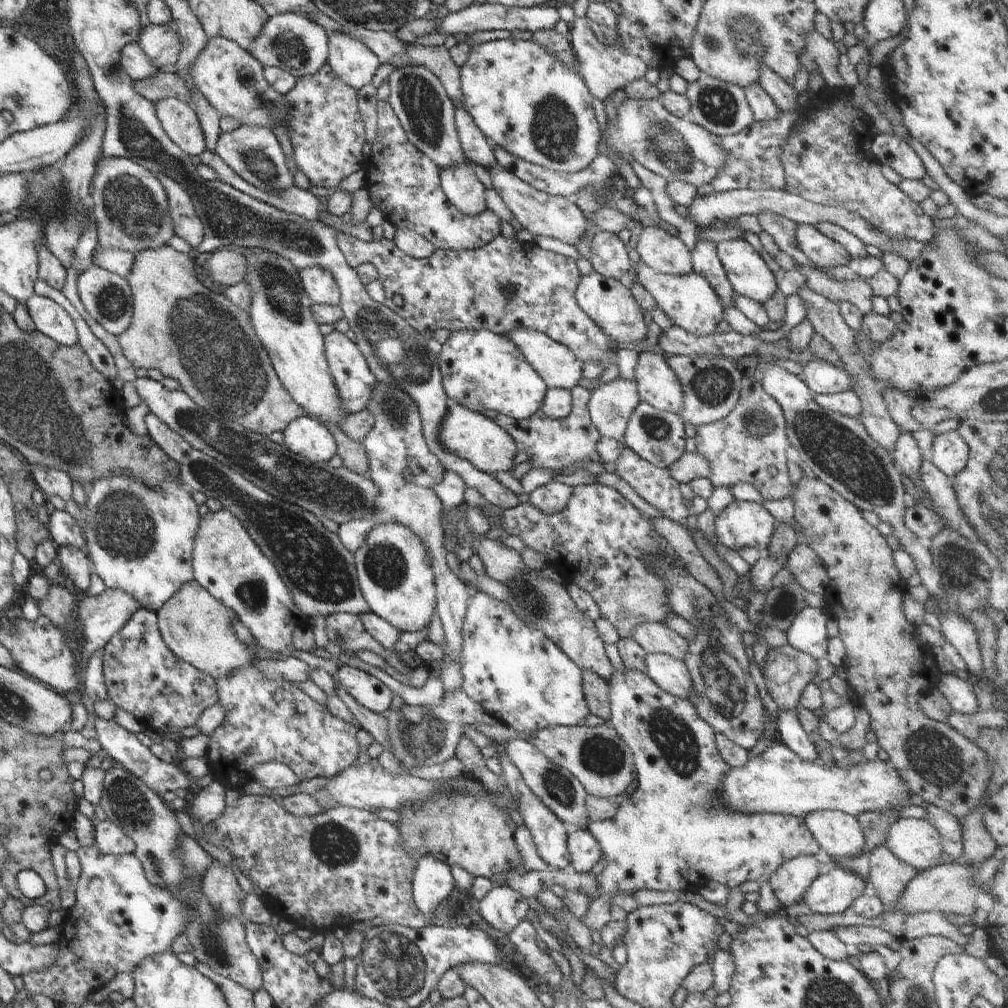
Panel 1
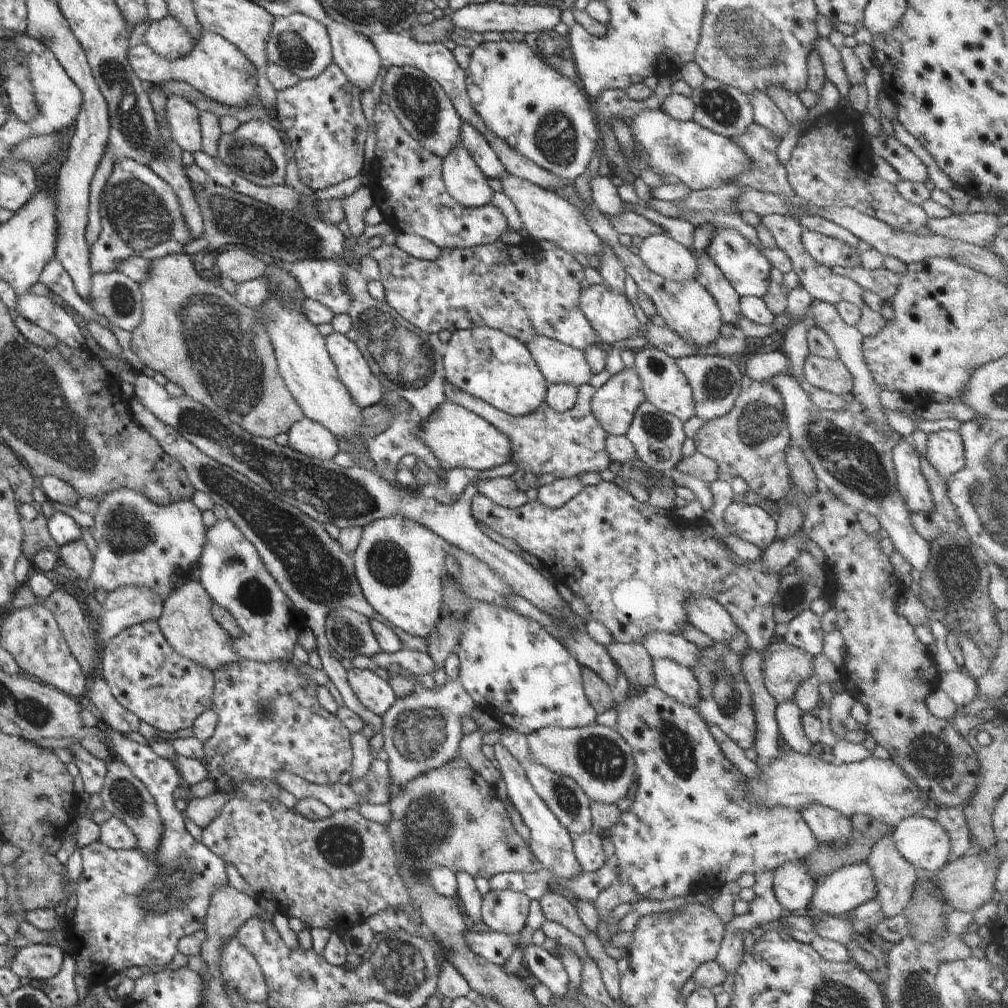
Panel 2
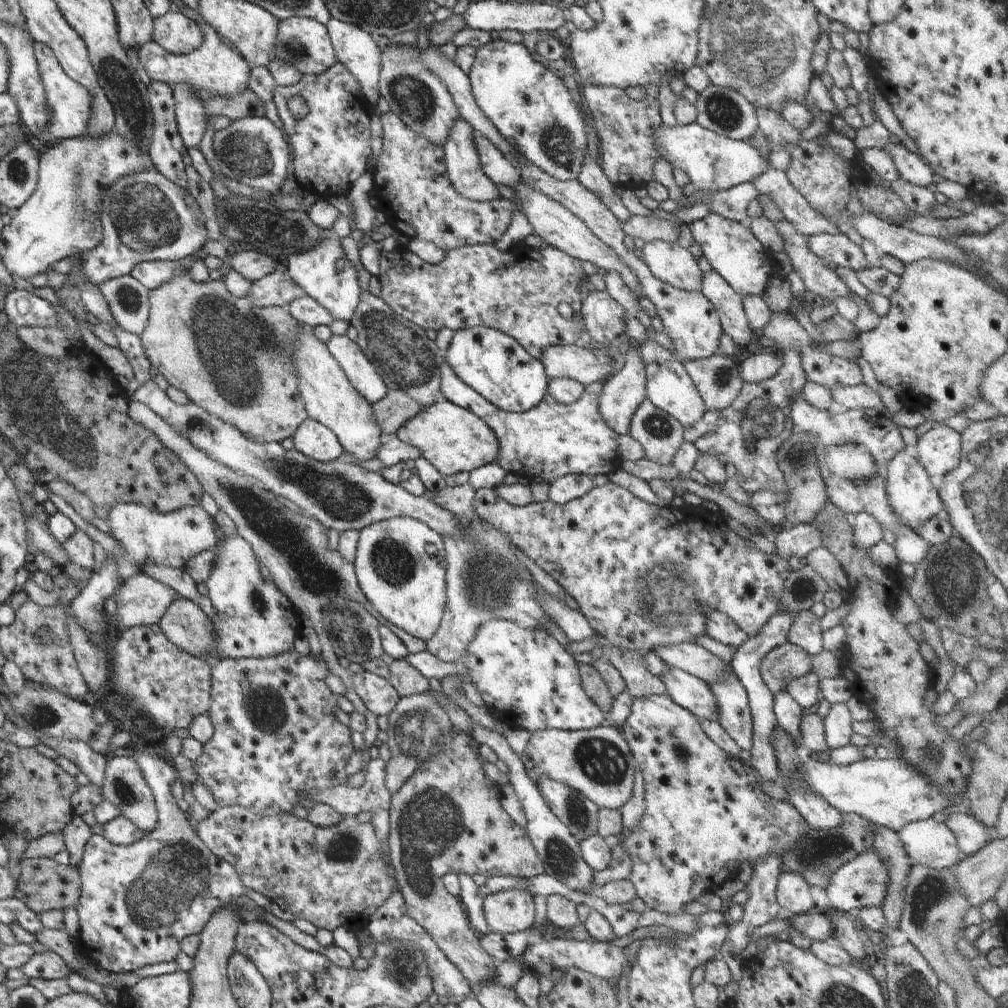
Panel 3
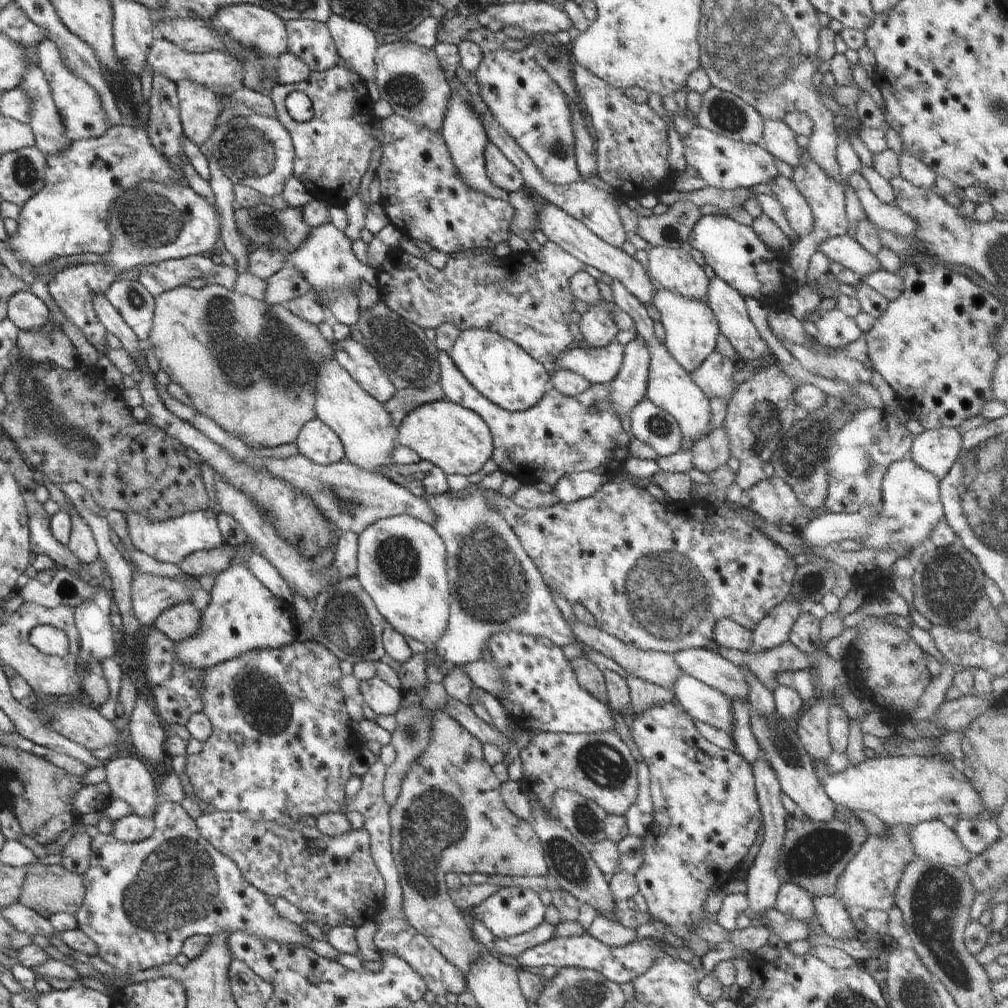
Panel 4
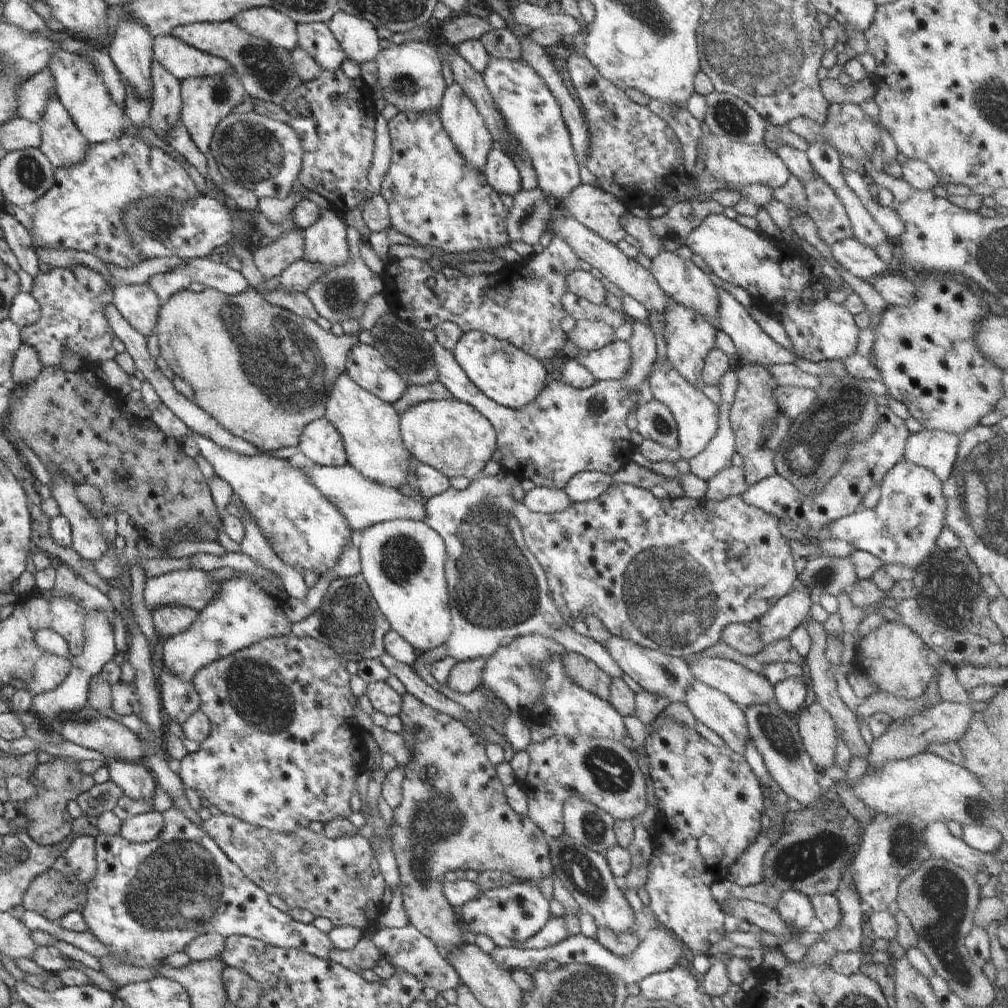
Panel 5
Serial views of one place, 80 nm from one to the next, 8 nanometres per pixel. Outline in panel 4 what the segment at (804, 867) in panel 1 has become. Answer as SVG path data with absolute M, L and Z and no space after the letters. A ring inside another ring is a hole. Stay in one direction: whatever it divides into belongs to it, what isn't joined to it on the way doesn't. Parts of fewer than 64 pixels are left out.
M794 883L780 885L775 908L799 921L809 921L815 914L813 898L801 886Z

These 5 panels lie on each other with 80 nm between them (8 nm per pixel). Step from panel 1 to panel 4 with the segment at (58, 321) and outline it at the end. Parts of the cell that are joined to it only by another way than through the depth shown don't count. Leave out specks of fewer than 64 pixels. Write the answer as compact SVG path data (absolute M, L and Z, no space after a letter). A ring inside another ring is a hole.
M18 291L7 304L7 318L20 330L30 331L50 318L50 310L31 291Z

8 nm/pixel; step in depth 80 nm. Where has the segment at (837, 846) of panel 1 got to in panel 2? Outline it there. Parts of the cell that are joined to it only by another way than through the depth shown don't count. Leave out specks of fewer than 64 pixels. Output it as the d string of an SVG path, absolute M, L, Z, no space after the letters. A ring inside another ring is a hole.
M808 805L801 808L801 815L818 841L846 844L852 838L849 817L837 810L822 805Z

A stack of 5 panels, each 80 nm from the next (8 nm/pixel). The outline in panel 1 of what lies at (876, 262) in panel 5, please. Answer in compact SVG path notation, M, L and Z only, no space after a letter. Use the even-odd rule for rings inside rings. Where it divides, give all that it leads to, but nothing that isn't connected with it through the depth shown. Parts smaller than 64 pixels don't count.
M796 223L794 240L798 250L815 266L830 268L848 265L850 261L846 248L822 235L814 225Z

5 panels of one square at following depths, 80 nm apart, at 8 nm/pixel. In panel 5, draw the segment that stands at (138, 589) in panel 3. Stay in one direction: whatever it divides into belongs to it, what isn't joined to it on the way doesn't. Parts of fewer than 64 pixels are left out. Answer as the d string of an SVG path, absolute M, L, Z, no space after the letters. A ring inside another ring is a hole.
M203 570L172 571L153 579L147 578L145 603L151 612L156 607L182 605L199 613L218 596L221 584Z

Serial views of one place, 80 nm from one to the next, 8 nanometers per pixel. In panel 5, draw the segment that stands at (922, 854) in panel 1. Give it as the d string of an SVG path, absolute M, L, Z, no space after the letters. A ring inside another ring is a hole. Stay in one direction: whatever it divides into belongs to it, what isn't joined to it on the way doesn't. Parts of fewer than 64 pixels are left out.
M928 823L924 829L924 840L932 857L947 860L967 870L971 875L986 871L990 876L998 876L1005 869L1004 864L999 863L991 853L972 849L962 839L952 836L944 823Z

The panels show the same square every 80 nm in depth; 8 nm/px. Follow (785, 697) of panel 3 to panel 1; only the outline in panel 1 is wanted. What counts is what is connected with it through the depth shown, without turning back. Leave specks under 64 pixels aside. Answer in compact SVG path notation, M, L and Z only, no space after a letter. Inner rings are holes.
M779 710L778 731L780 733L781 743L788 746L798 758L806 762L816 762L819 756L808 735L796 718L795 710Z

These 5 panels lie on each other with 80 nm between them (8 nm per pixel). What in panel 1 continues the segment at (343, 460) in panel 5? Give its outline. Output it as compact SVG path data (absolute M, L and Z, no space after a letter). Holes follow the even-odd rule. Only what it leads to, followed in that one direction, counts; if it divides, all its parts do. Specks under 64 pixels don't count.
M304 416L288 422L283 431L284 446L313 463L328 462L337 454L332 434L316 419Z

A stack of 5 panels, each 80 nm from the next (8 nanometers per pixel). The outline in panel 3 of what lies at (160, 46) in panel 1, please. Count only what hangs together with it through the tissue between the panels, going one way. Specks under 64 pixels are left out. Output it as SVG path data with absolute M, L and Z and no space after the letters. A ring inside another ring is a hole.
M177 8L153 19L153 40L167 51L177 55L194 52L203 42L201 28L195 20L180 13Z

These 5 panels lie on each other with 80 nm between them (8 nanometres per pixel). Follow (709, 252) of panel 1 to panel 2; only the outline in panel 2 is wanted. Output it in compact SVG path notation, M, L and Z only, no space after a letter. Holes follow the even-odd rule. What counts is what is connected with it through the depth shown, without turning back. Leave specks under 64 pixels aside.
M705 250L700 252L700 255L700 259L697 260L695 280L714 298L720 309L723 322L733 325L736 333L738 333L736 324L741 317L741 296L732 288L732 285L726 280L722 271L714 264L714 261L707 255Z

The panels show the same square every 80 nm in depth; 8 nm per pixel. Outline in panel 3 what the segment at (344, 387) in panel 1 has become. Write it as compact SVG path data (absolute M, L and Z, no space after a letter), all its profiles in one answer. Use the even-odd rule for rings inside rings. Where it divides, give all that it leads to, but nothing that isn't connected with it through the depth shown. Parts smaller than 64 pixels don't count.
M333 335L325 343L330 354L341 366L350 384L368 401L374 404L381 401L389 389L381 374L366 358L362 349L347 335Z

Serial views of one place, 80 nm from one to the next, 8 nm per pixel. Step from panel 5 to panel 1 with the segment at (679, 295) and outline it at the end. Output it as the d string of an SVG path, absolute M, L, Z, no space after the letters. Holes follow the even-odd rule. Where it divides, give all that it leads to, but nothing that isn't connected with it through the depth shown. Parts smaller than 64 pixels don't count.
M655 224L638 232L636 251L642 262L658 273L681 276L693 272L690 250L671 230L664 231Z

